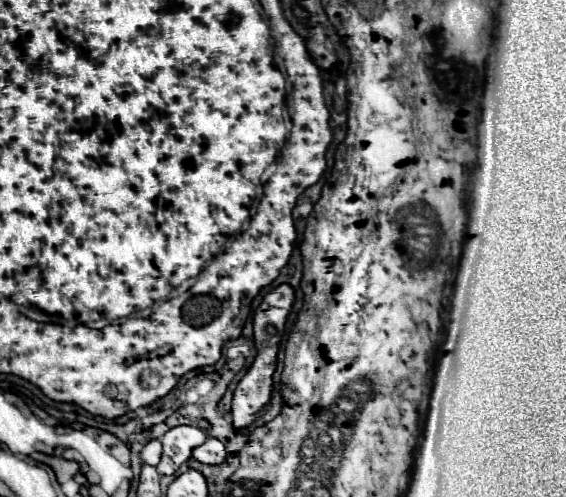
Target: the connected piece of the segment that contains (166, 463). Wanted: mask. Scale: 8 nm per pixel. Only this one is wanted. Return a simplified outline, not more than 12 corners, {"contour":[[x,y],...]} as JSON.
{"contour":[[170,428],[162,436],[158,474],[172,476],[206,440],[200,428]]}

